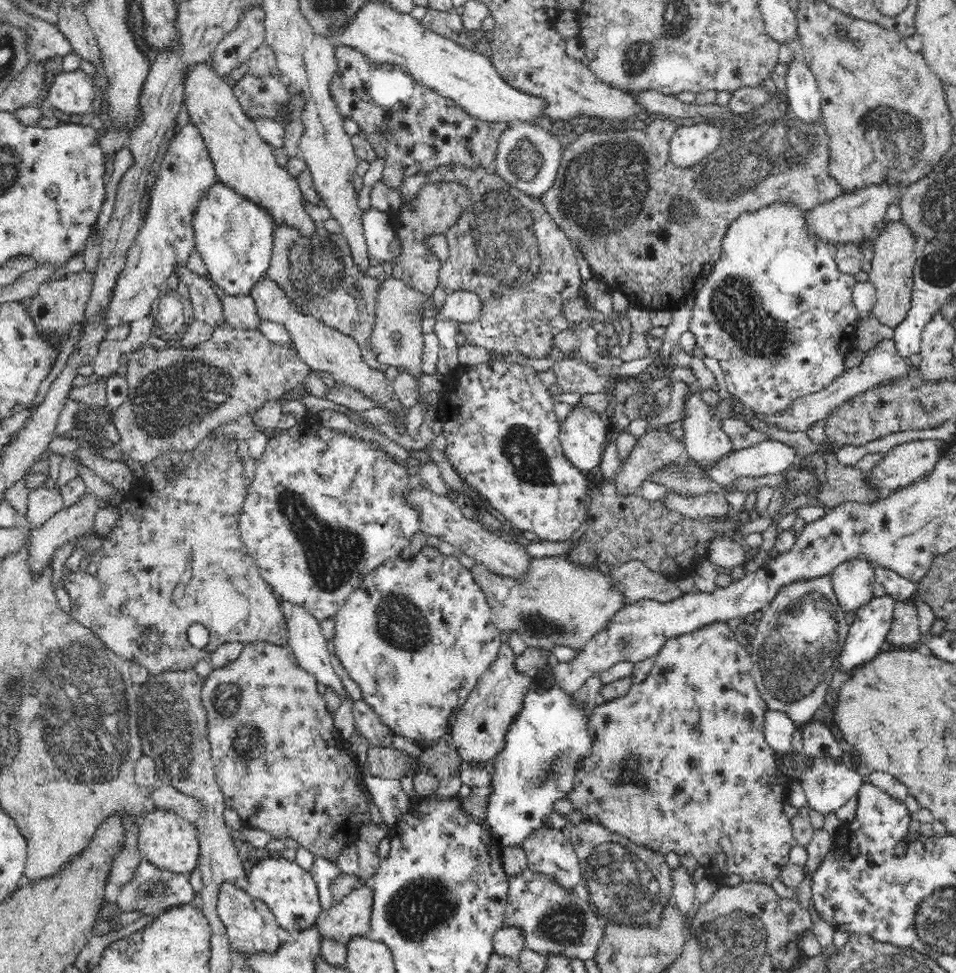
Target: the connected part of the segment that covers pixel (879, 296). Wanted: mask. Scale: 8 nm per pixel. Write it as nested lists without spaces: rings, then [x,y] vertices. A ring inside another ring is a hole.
[[[888,222],[888,230],[875,236],[874,256],[868,280],[875,286],[875,301],[870,310],[870,317],[886,329],[894,331],[906,319],[913,302],[913,276],[916,255],[916,239],[909,235],[901,222]]]

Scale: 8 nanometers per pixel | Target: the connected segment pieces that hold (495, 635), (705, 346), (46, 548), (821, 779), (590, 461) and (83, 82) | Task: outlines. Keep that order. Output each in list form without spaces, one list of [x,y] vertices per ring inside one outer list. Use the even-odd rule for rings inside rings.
[[[425,545],[424,549],[414,557],[394,557],[378,566],[374,572],[370,572],[361,585],[346,600],[336,614],[332,616],[334,628],[335,662],[348,674],[348,678],[358,687],[360,698],[369,706],[369,709],[379,716],[381,721],[391,730],[395,736],[409,738],[420,749],[430,747],[439,738],[448,732],[450,718],[454,714],[454,708],[462,706],[470,688],[476,686],[480,675],[494,662],[503,643],[500,641],[500,631],[494,624],[495,613],[489,606],[485,594],[473,579],[468,568],[460,564],[457,555],[444,556],[438,549]]]
[[[772,204],[768,208],[762,208],[752,214],[742,214],[736,222],[729,225],[728,232],[722,242],[722,258],[712,263],[706,282],[694,296],[692,306],[692,320],[688,326],[688,332],[694,336],[696,344],[704,351],[706,357],[711,357],[720,362],[724,371],[726,388],[732,397],[737,398],[746,408],[751,408],[758,416],[764,413],[781,411],[802,396],[821,392],[832,385],[832,382],[845,372],[846,356],[852,351],[855,345],[855,314],[858,310],[851,302],[851,286],[856,282],[856,277],[840,272],[838,263],[830,255],[828,245],[823,241],[808,236],[802,228],[804,212],[795,210],[791,206]]]
[[[88,494],[88,496],[84,496],[84,500],[82,500],[80,504],[72,506],[72,508],[68,508],[68,510],[62,509],[60,512],[54,514],[52,518],[46,520],[44,524],[28,530],[25,553],[31,578],[36,580],[36,578],[40,578],[48,568],[51,569],[52,556],[54,556],[54,552],[56,552],[60,546],[64,546],[66,542],[73,541],[87,532],[90,533],[94,524],[96,510],[107,505],[108,504],[100,501],[96,496]]]
[[[792,748],[778,752],[778,761],[781,769],[787,775],[789,781],[799,784],[805,792],[807,802],[811,809],[824,814],[827,818],[835,811],[839,811],[854,793],[859,792],[862,786],[861,774],[846,768],[839,759],[835,757],[809,757],[802,764],[800,753],[794,752]]]
[[[572,409],[560,422],[559,443],[566,461],[582,474],[600,466],[609,423],[596,412]]]
[[[77,69],[56,75],[42,97],[45,104],[56,108],[58,112],[80,114],[92,110],[96,93],[91,75]]]

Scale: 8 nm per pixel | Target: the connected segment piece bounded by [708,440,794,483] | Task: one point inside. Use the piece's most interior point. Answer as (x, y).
(769, 457)

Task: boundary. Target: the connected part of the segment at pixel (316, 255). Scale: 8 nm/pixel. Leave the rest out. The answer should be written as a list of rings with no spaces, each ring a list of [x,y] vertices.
[[[322,224],[316,226],[309,237],[300,236],[295,230],[283,226],[276,229],[273,238],[274,256],[266,276],[272,274],[302,311],[351,337],[356,343],[362,342],[371,336],[375,326],[382,278],[373,278],[364,273],[364,269],[352,262],[353,256],[342,252],[330,236]]]

